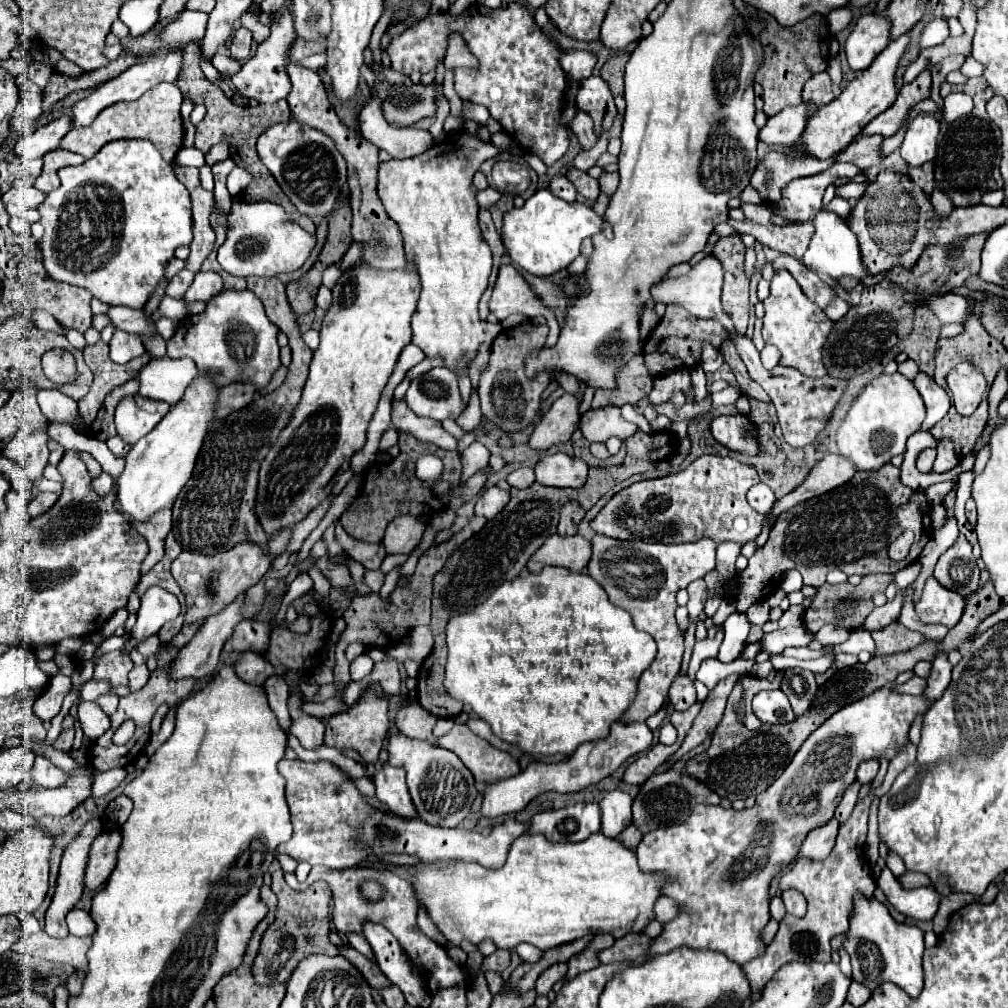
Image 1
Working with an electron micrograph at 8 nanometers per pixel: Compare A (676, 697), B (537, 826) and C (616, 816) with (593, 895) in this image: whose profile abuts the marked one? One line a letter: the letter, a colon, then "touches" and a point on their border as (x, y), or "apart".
A: apart
B: touches (563, 841)
C: touches (607, 836)

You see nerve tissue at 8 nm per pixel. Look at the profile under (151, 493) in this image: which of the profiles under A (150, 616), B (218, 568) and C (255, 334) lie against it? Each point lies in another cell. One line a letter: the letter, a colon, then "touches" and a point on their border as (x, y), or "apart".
A: apart
B: apart
C: touches (211, 377)

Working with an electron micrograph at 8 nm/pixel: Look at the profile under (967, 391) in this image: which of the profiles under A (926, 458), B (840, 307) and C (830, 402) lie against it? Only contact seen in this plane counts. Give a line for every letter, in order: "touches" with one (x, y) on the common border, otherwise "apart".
A: apart
B: apart
C: apart

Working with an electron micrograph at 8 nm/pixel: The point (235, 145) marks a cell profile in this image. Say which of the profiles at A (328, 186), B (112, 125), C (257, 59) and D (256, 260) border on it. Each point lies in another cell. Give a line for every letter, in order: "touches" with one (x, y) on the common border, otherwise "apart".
A: touches (263, 162)
B: touches (179, 90)
C: touches (271, 103)
D: touches (269, 200)

